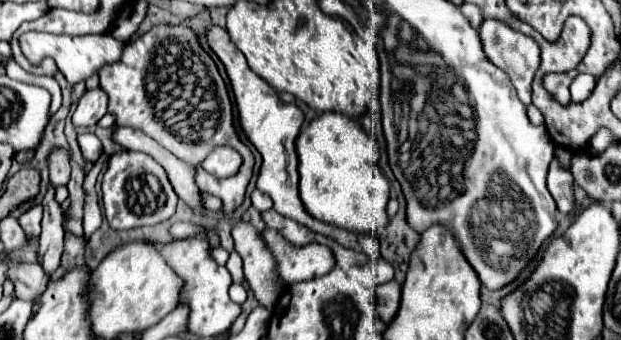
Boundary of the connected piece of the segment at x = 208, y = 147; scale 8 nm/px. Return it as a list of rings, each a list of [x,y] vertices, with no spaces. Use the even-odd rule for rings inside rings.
[[[159,26],[149,30],[137,42],[125,46],[125,52],[119,62],[103,66],[99,70],[99,80],[101,88],[109,96],[109,112],[117,116],[115,124],[143,130],[147,136],[151,136],[153,140],[163,144],[169,152],[173,152],[177,158],[189,164],[201,164],[207,158],[207,154],[217,146],[235,148],[243,158],[239,172],[223,180],[215,178],[207,170],[197,170],[197,186],[203,192],[223,200],[223,212],[233,212],[237,206],[243,204],[247,184],[253,176],[253,154],[237,138],[237,132],[233,128],[231,100],[227,96],[225,82],[217,72],[217,66],[211,60],[211,56],[199,46],[197,36],[191,28]],[[157,56],[163,56],[163,74],[171,74],[169,106],[163,106],[161,102],[153,100],[145,88],[147,68]],[[181,66],[185,66],[185,80],[179,80],[179,76],[175,76]]]

